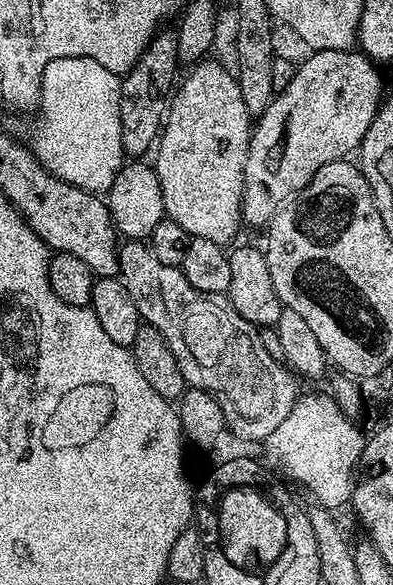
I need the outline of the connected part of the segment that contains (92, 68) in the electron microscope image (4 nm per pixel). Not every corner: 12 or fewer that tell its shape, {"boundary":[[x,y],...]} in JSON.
{"boundary":[[90,58],[43,68],[32,154],[107,192],[127,155],[121,78]]}

